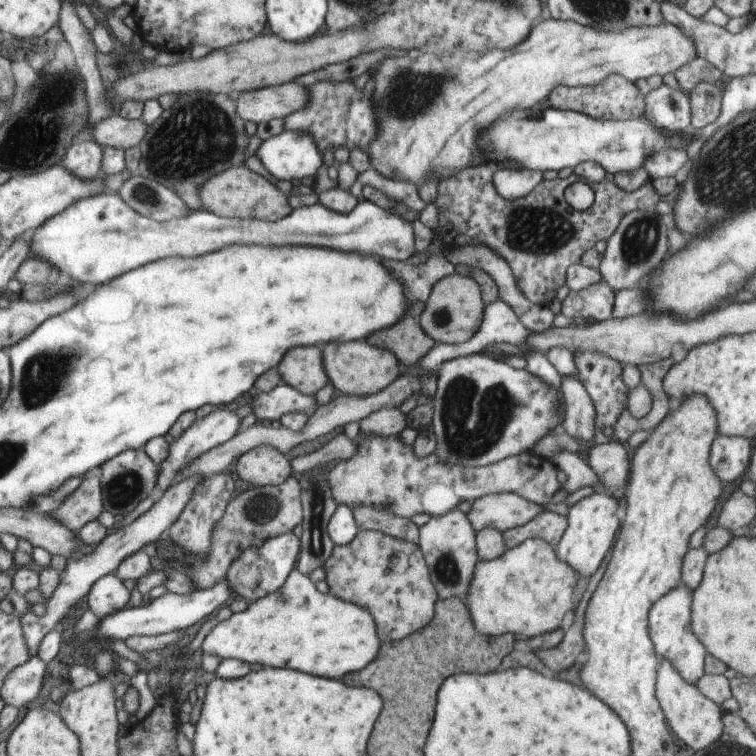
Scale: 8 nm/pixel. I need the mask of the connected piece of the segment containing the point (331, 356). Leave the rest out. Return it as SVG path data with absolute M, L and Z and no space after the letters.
M364 340L348 344L328 344L323 352L323 365L336 392L344 395L376 395L400 376L396 355L388 349L369 345Z

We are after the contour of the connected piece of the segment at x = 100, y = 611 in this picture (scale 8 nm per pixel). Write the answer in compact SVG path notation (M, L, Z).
M114 572L98 579L89 590L88 606L98 617L122 610L130 602L130 591Z

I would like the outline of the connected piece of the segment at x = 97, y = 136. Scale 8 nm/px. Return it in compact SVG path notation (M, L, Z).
M118 116L100 122L90 135L102 148L126 149L138 146L148 129L149 125L142 119Z

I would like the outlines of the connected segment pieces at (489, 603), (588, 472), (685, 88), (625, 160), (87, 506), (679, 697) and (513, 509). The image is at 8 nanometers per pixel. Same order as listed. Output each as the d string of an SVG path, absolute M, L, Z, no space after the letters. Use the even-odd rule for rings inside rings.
M526 539L517 547L507 549L497 559L478 560L465 602L468 604L475 629L479 633L491 637L506 633L515 636L524 634L530 639L561 628L564 614L568 610L576 610L572 605L572 592L580 579L579 572L556 557L555 547L551 544L542 539Z
M560 452L550 460L567 476L560 490L564 489L568 493L572 493L580 488L594 487L600 484L598 475L586 464L578 452Z
M694 57L689 63L675 70L673 75L676 77L680 89L687 94L700 81L721 84L725 81L723 74L702 57Z
M530 108L530 110L514 110L508 114L498 116L498 120L494 120L490 124L490 128L482 128L478 132L478 150L484 156L486 162L514 162L514 166L518 168L526 168L526 170L538 170L538 172L546 172L546 170L562 170L563 168L576 167L586 161L592 161L599 164L606 172L615 174L621 170L636 170L643 166L643 162L648 155L655 150L667 149L674 147L675 149L684 149L688 146L680 138L666 138L654 130L646 118L632 119L625 121L602 120L595 119L591 116L576 112L562 110L554 110L554 108Z
M88 478L84 479L80 486L78 486L56 510L48 514L53 514L53 517L62 524L62 526L65 526L74 534L78 534L85 524L96 521L98 516L102 514L103 509L104 498L101 496L101 480L99 478Z
M660 658L657 666L655 697L663 710L669 730L690 748L697 751L720 738L724 730L724 712L721 711L719 704L704 696L696 685L686 682L667 658Z
M496 493L477 498L467 519L476 533L485 528L504 532L525 525L542 511L542 506L516 493Z

